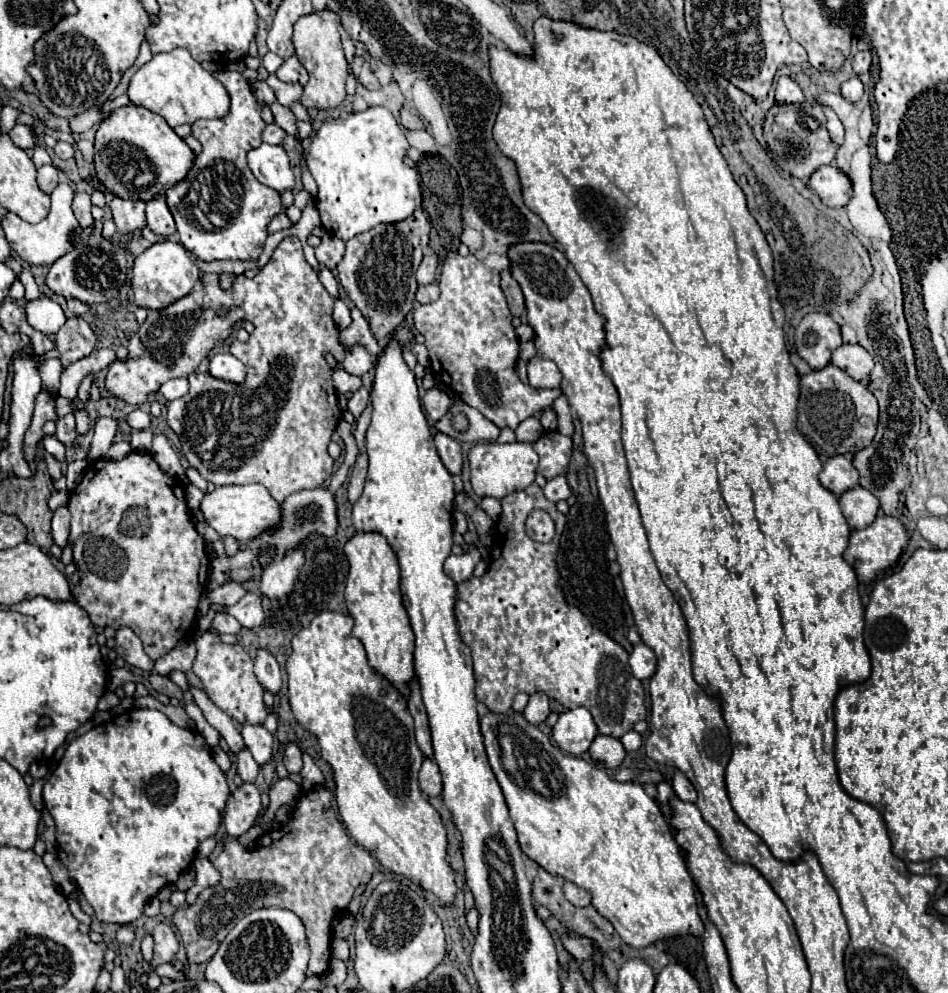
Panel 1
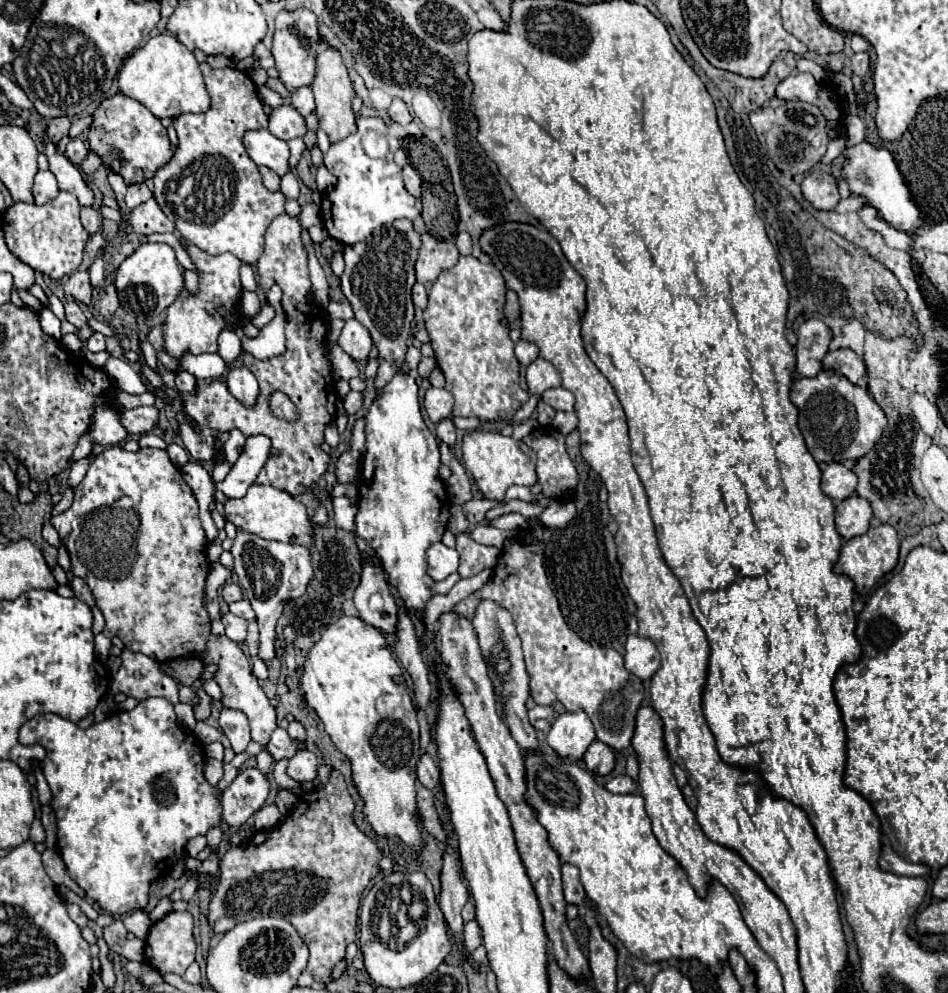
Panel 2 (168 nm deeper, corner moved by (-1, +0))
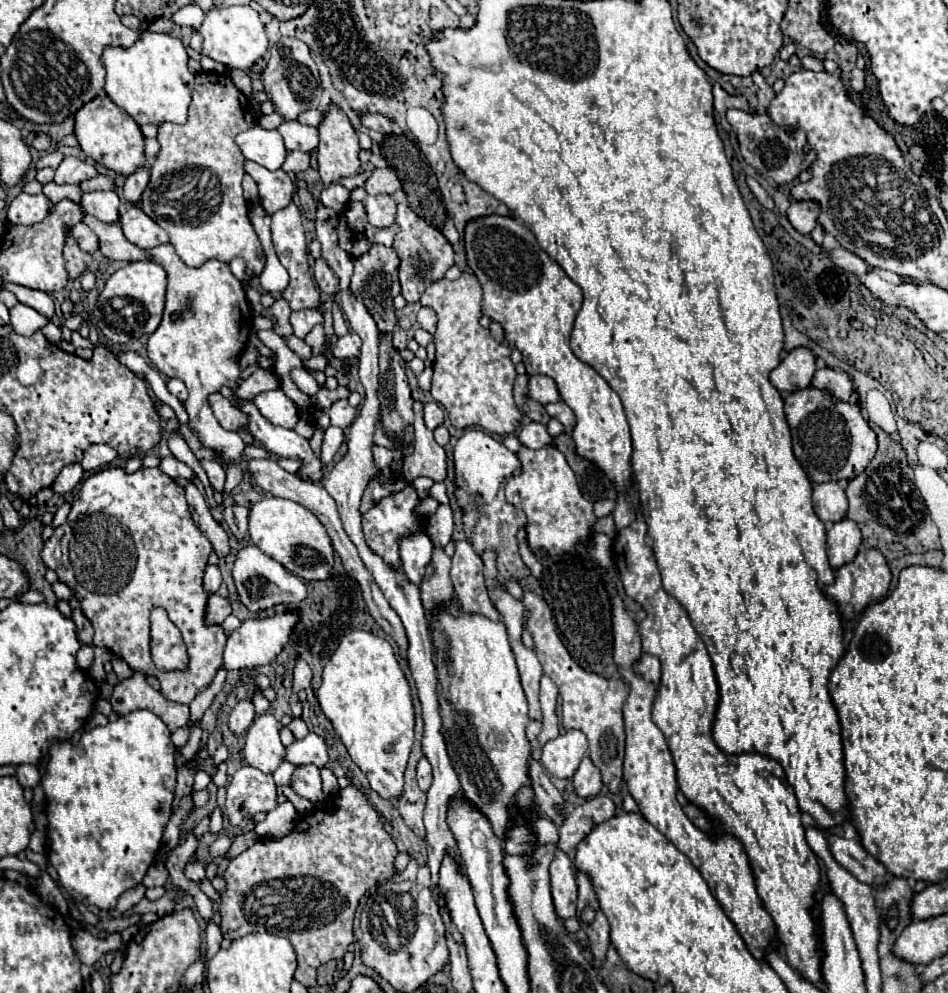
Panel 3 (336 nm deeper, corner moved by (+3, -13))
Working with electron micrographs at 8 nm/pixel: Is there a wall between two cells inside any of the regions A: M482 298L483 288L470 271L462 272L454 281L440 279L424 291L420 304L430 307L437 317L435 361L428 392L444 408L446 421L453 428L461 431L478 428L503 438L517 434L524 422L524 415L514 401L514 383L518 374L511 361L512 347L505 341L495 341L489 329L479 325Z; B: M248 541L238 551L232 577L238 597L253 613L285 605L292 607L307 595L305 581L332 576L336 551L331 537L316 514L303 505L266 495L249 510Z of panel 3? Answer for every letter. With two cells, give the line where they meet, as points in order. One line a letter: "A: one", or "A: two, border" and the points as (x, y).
A: one
B: two, border (248, 542), (253, 543), (261, 551), (280, 562), (304, 581)

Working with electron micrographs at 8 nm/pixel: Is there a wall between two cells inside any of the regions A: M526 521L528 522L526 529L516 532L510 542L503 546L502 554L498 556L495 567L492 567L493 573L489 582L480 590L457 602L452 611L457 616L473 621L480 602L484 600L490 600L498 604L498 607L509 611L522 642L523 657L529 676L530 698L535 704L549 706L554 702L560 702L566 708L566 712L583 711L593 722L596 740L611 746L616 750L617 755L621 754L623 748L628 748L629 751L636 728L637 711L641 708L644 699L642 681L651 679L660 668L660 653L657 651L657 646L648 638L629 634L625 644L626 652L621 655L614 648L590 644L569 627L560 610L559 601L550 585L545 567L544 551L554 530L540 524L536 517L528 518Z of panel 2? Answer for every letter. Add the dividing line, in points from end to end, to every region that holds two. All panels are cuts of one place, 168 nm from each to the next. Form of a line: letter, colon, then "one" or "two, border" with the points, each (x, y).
A: two, border (624, 655), (624, 667), (641, 681)

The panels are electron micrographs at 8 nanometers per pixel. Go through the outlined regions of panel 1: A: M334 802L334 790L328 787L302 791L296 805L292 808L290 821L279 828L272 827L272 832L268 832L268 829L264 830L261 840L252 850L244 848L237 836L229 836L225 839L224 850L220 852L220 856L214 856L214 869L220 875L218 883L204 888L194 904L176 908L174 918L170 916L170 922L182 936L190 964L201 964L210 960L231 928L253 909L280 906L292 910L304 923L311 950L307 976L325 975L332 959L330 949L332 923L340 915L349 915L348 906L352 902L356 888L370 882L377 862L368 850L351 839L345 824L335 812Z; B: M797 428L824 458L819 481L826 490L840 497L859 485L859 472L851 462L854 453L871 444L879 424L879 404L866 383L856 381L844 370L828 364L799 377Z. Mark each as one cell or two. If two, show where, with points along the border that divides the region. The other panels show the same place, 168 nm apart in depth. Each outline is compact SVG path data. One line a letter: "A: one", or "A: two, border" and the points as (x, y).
A: one
B: two, border (851, 456), (837, 454), (824, 458)

